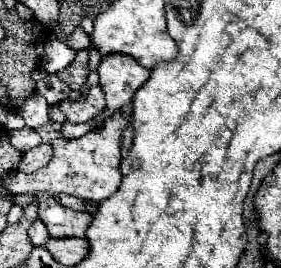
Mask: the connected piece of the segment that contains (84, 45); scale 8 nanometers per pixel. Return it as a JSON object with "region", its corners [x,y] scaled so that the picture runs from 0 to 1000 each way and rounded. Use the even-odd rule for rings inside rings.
{"region":[[[274,101],[260,123],[253,123],[253,138],[238,146],[238,168],[246,175],[260,175],[260,183],[317,183],[324,175],[324,146],[317,146],[317,131],[288,108],[288,101]]]}

